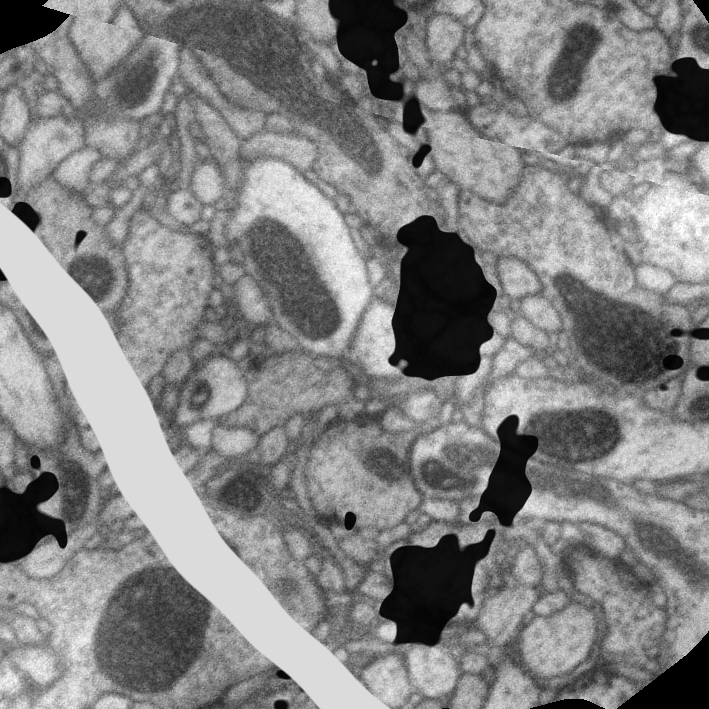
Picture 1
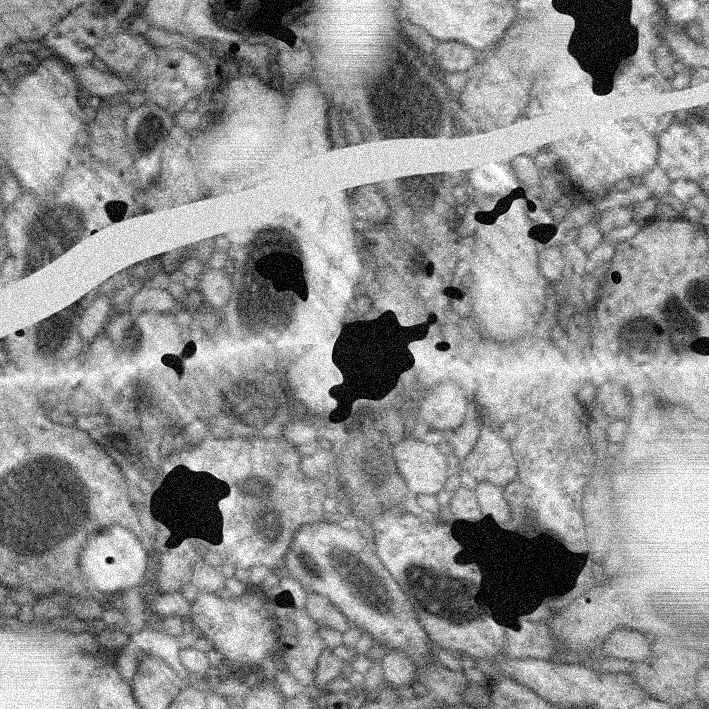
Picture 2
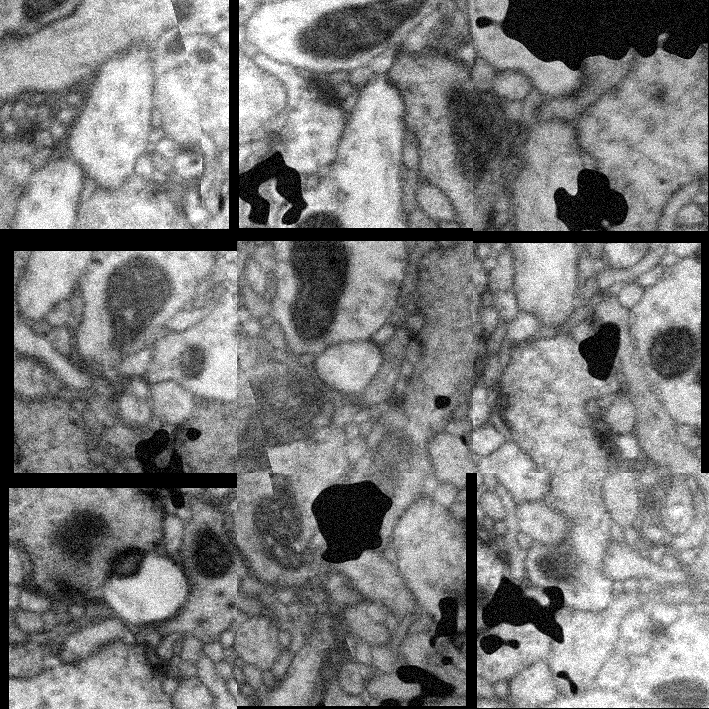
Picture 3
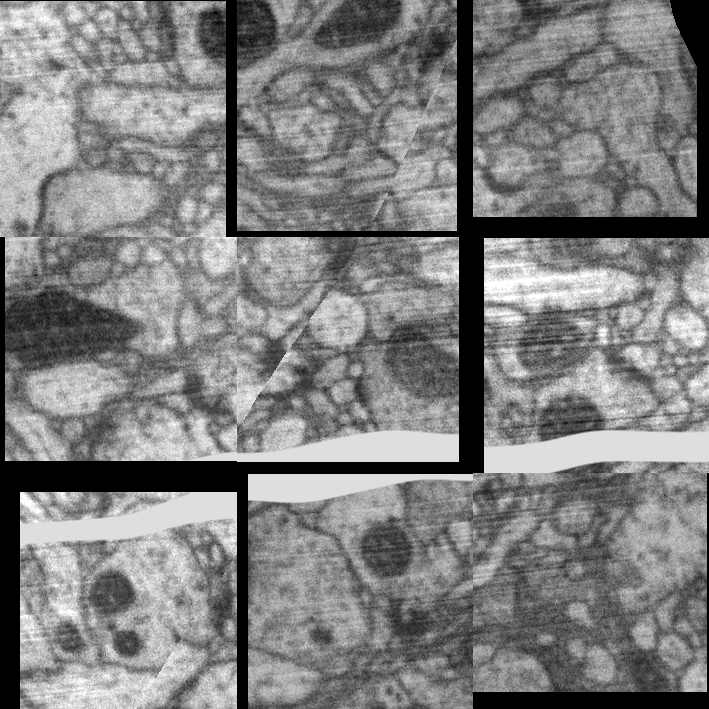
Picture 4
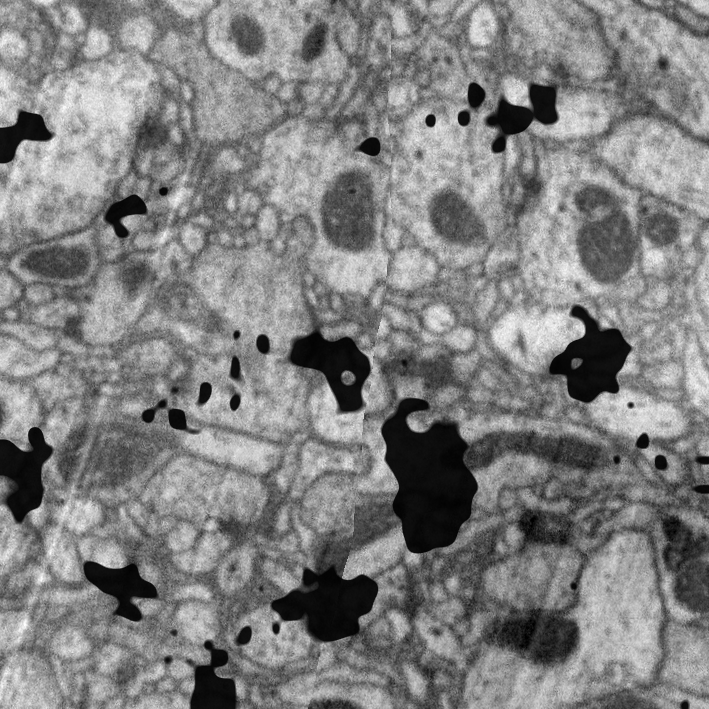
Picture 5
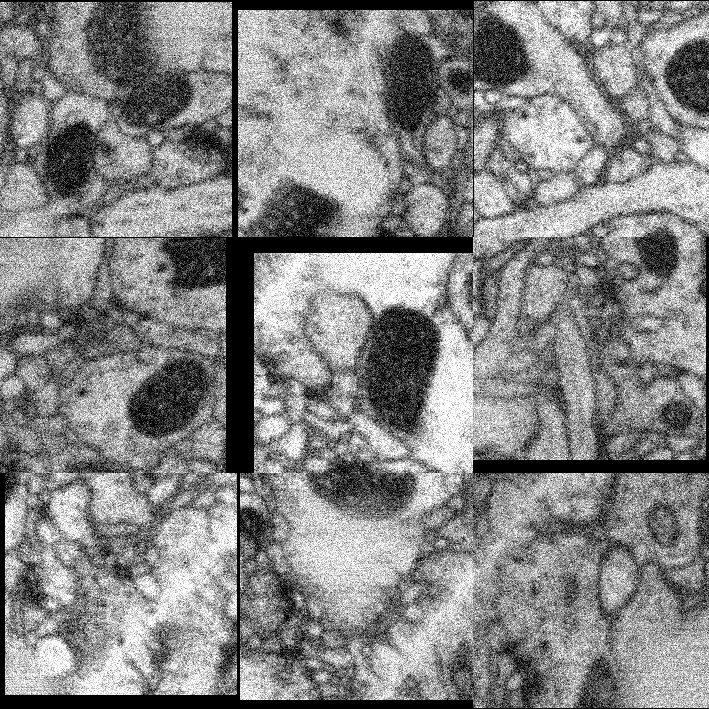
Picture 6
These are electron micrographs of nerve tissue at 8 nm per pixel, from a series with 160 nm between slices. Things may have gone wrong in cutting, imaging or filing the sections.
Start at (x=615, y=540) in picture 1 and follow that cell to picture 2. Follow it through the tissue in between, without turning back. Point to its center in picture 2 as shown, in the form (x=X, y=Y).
(x=398, y=671)

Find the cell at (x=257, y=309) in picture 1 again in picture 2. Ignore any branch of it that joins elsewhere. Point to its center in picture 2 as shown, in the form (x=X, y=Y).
(x=215, y=284)

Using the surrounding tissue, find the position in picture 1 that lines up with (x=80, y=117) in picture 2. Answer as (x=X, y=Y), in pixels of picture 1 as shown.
(x=6, y=296)

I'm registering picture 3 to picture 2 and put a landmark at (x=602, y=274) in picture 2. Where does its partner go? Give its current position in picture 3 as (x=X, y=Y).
(x=641, y=292)

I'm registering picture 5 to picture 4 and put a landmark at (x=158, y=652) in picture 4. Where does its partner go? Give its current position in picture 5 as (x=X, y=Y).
(x=568, y=189)

